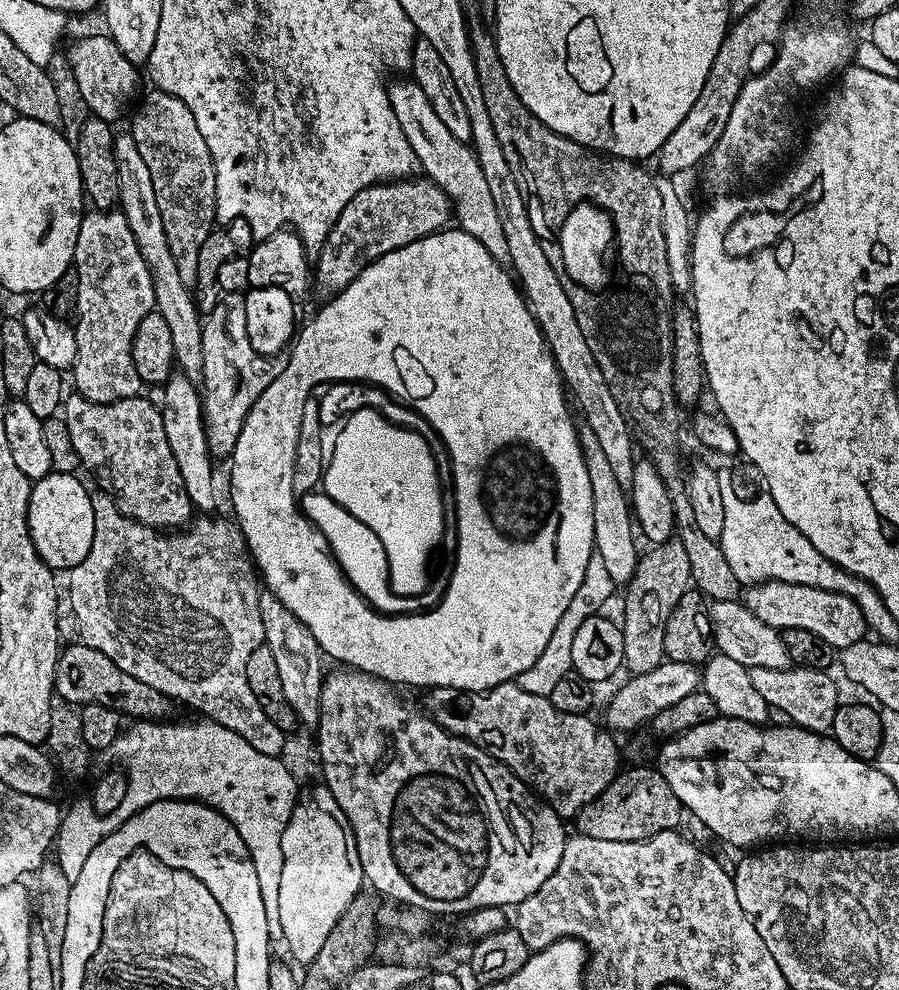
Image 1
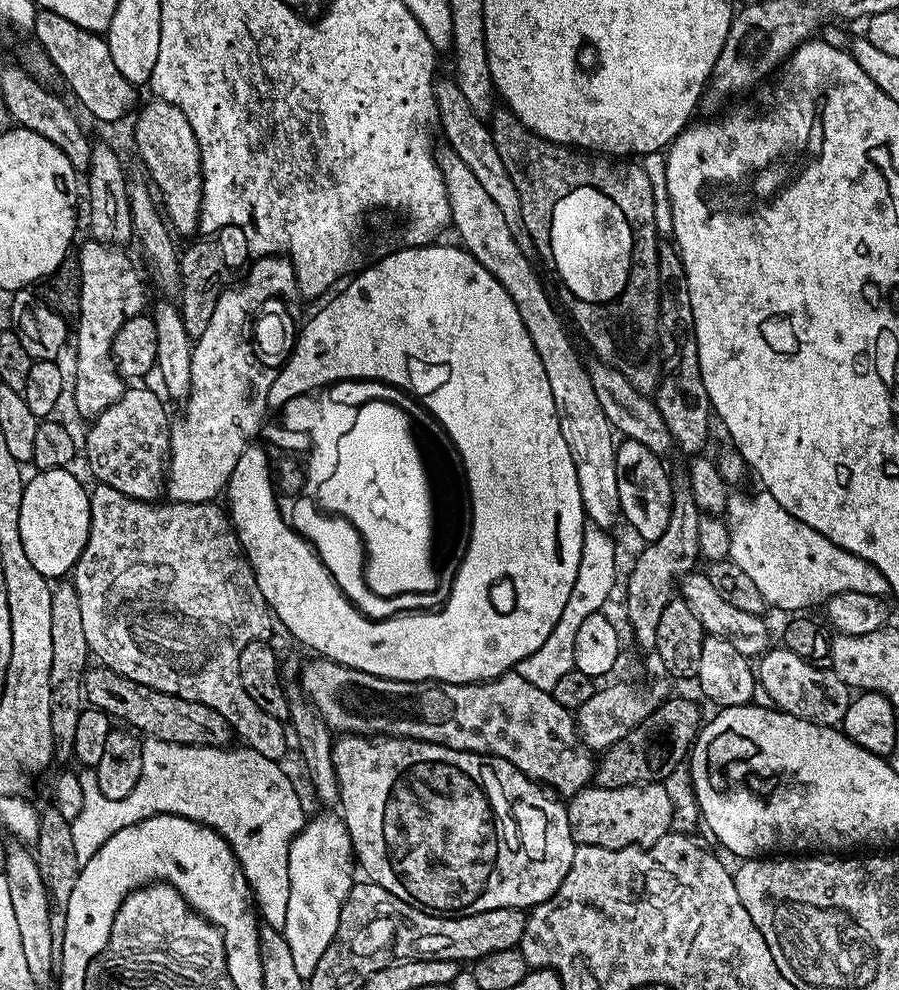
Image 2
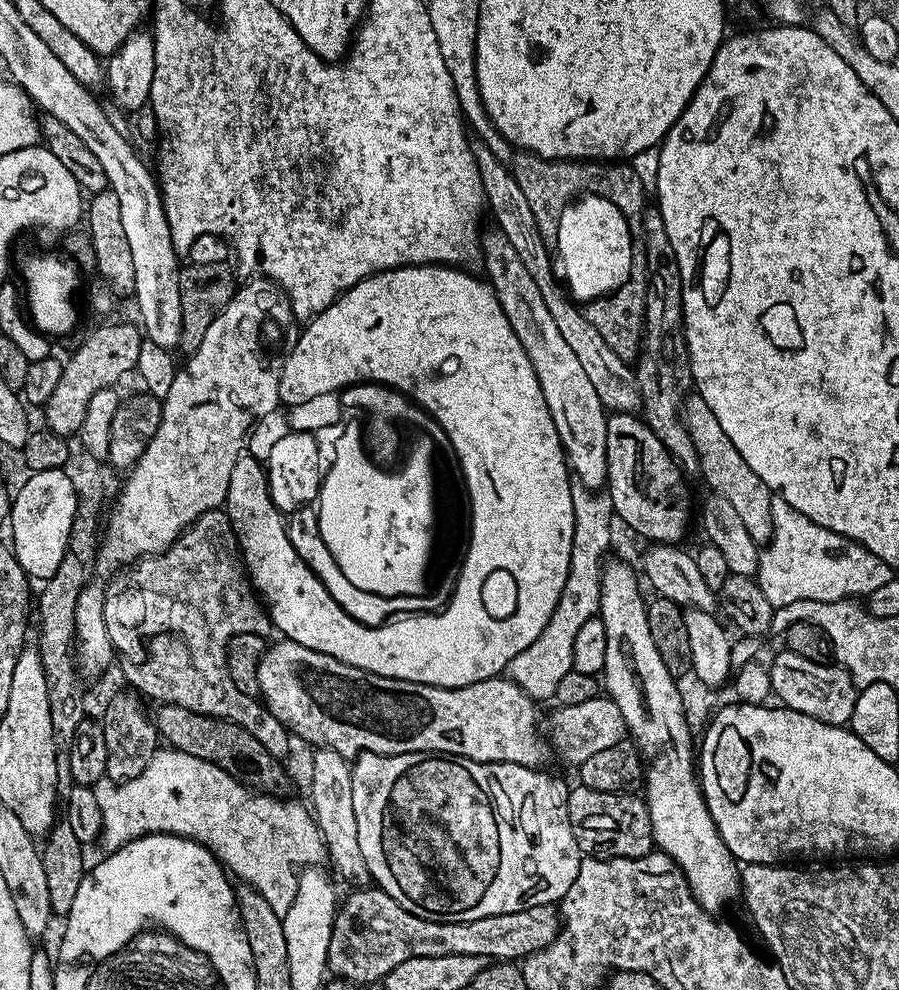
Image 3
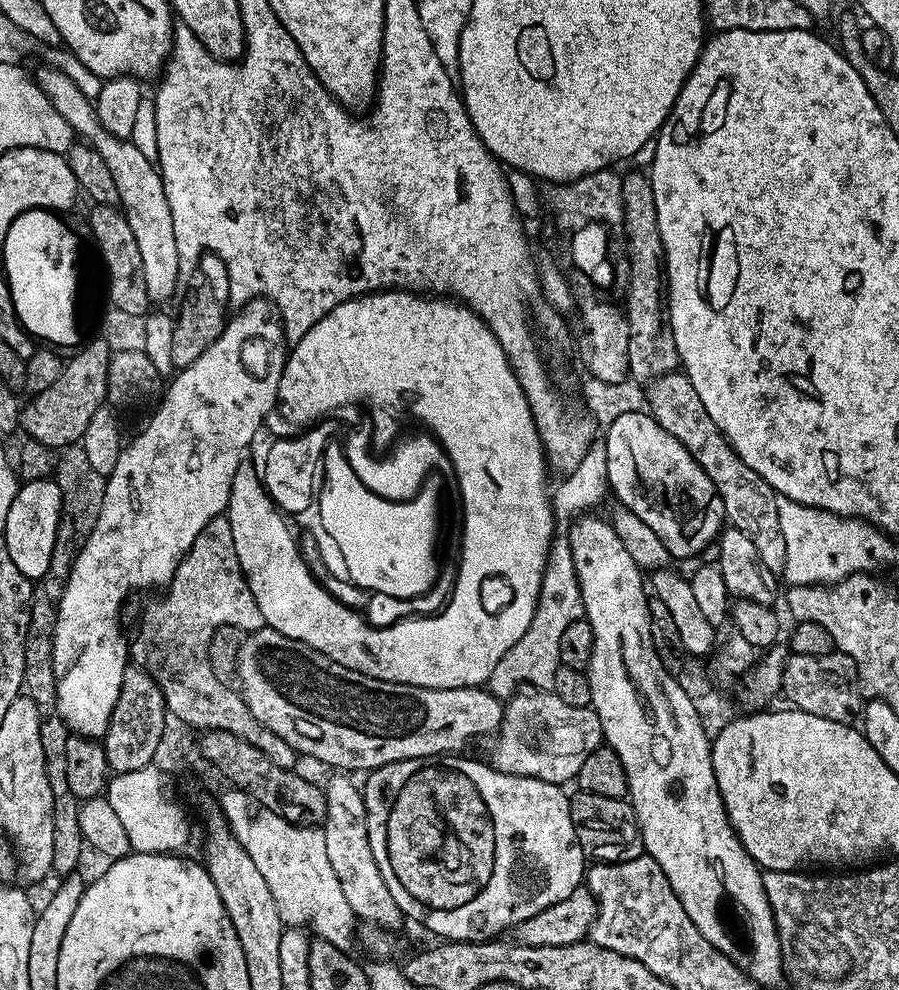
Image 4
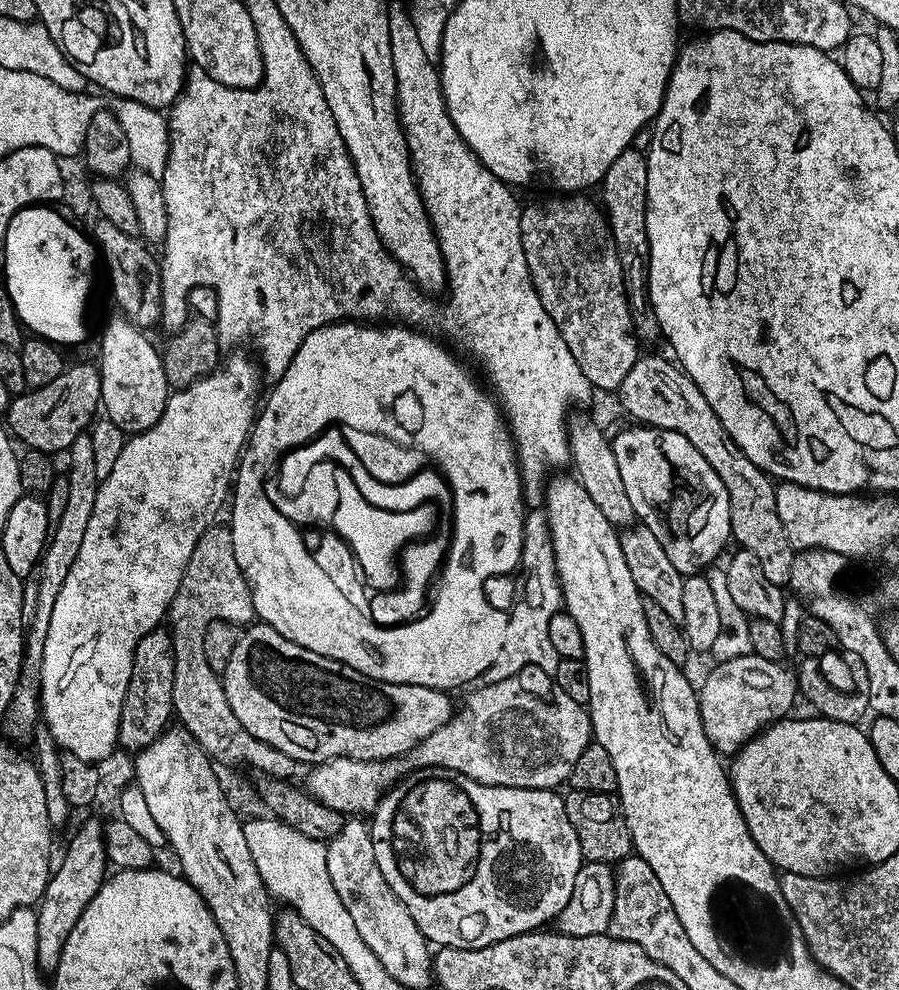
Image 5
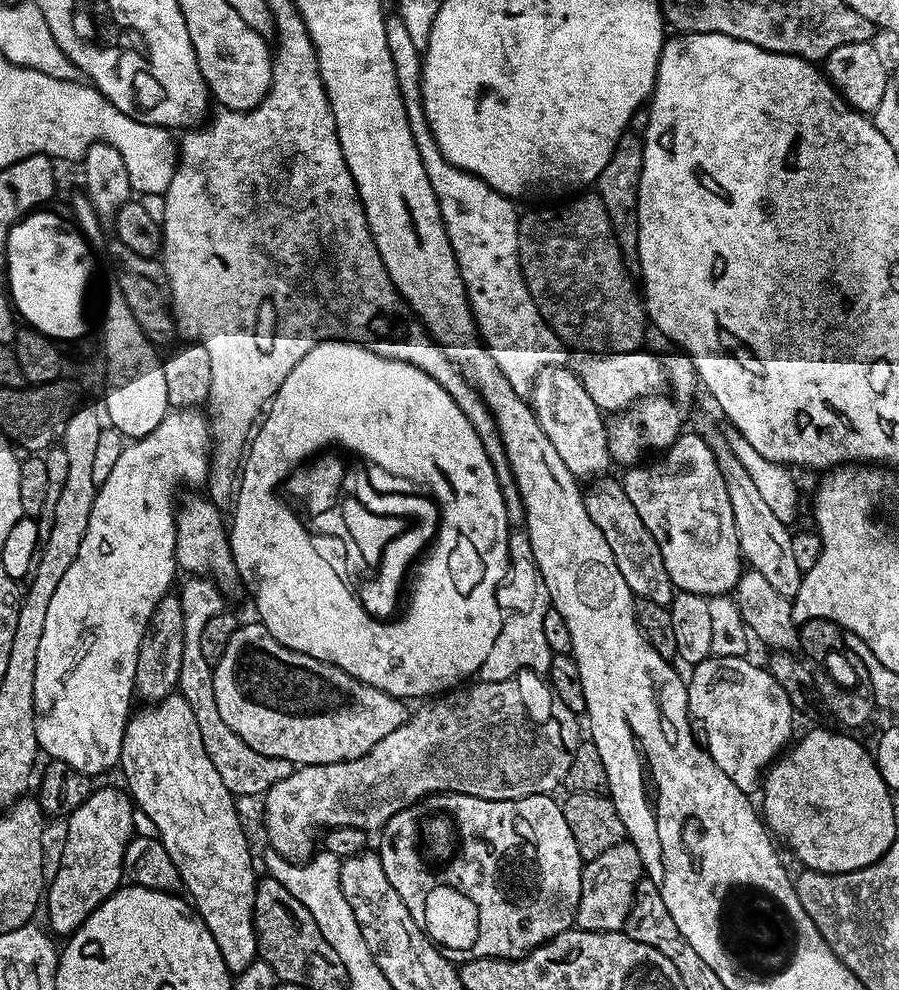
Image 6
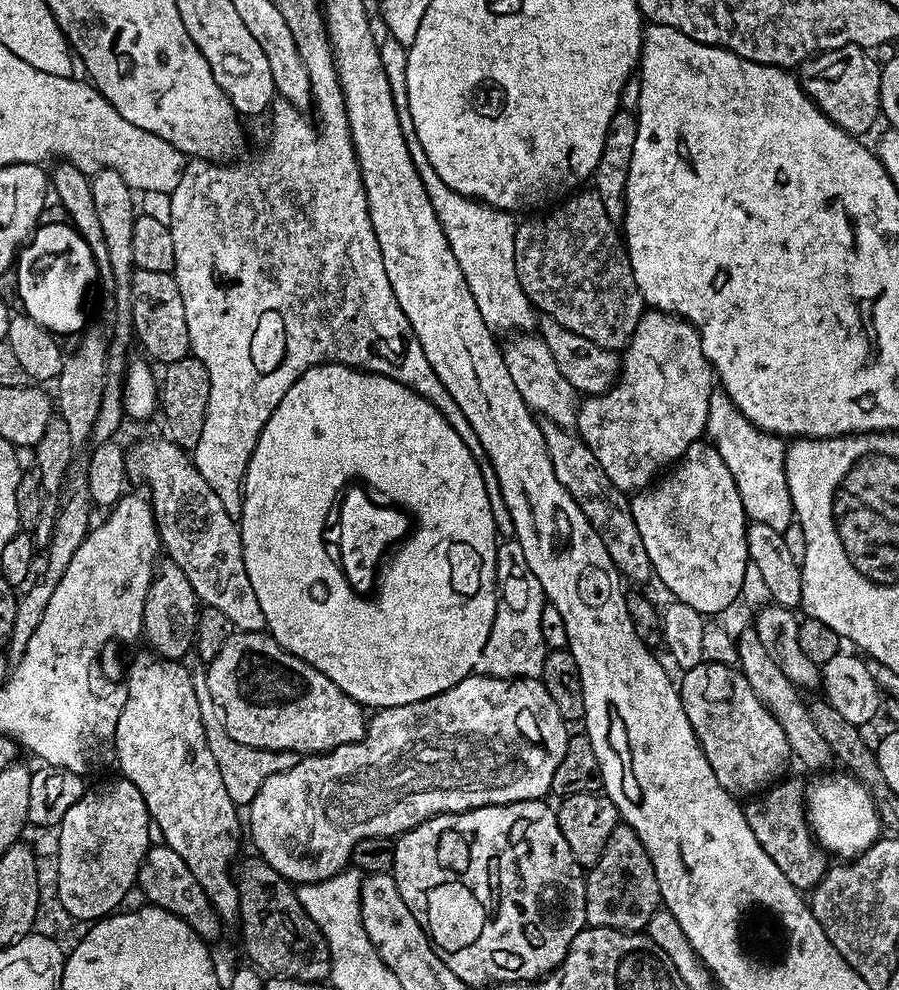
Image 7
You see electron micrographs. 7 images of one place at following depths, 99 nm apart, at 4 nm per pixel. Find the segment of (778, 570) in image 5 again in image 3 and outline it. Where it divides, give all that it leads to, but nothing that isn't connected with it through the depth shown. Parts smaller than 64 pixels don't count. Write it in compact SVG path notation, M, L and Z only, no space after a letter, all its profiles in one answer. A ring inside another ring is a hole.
M698 394L689 395L684 401L682 415L688 425L688 433L694 442L694 450L698 450L698 462L700 463L699 475L709 484L711 491L717 496L726 498L734 505L734 510L742 517L746 530L750 530L750 538L758 546L767 545L772 538L774 527L774 511L772 512L772 500L774 493L746 466L746 458L738 454L734 442L726 438L726 430L714 418L714 410L706 406L706 402Z

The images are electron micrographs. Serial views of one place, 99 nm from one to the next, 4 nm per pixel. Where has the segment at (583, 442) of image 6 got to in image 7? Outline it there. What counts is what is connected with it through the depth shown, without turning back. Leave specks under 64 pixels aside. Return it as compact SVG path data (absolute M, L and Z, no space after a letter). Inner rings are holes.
M530 332L515 335L508 340L502 346L504 361L523 400L533 413L555 422L559 428L571 429L577 420L580 398L576 388L559 373L550 348L539 335Z

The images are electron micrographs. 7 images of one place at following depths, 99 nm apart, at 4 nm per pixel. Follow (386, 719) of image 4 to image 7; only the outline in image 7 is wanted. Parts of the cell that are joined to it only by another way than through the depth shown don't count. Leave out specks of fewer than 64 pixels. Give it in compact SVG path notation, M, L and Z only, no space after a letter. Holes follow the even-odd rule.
M233 631L226 646L222 646L220 653L207 665L206 671L212 700L234 742L255 748L269 748L275 752L319 754L333 752L338 746L364 739L366 712L361 704L334 686L334 682L322 674L322 670L314 670L314 666L302 662L302 658L281 648L267 631Z

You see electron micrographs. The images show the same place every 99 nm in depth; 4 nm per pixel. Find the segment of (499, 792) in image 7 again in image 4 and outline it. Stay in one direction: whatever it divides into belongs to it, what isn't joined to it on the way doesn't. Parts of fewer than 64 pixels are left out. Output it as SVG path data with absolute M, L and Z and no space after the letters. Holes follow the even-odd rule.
M528 686L504 704L504 717L501 718L498 729L499 736L500 741L493 746L490 757L493 768L506 774L529 776L542 782L564 786L567 785L567 780L568 783L575 781L578 770L582 770L582 762L586 762L586 758L594 749L601 747L604 731L598 714L591 706L586 708L570 706L562 702L562 698L557 696L555 691L537 690Z

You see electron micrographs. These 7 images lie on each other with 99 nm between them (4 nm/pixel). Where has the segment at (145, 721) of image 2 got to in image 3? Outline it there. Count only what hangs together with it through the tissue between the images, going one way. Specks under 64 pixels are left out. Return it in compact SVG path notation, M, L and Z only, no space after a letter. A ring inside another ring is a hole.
M160 704L154 712L154 723L159 739L169 748L177 748L182 754L194 754L194 758L202 758L206 762L214 762L226 774L239 780L245 788L261 794L280 794L288 784L288 776L277 757L271 756L250 734L250 730L242 730L229 720L217 716L203 716L194 710L186 710L186 706L177 704Z

